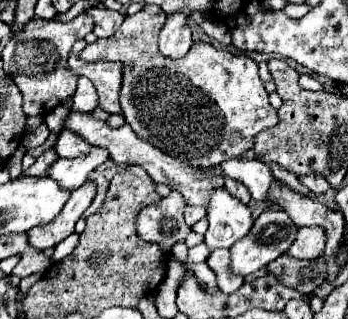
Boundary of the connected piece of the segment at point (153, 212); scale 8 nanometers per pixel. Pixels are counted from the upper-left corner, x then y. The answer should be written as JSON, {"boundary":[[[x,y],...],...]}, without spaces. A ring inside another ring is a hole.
{"boundary":[[[172,191],[162,201],[144,207],[138,215],[136,225],[140,239],[156,243],[168,255],[172,251],[172,245],[184,241],[192,231],[184,223],[184,207],[186,201],[178,191]]]}

